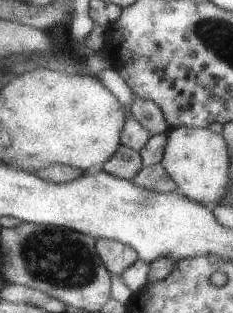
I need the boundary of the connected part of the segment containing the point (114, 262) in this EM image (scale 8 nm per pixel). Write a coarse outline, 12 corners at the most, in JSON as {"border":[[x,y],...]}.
{"border":[[111,238],[96,249],[111,275],[138,259],[133,247]]}

